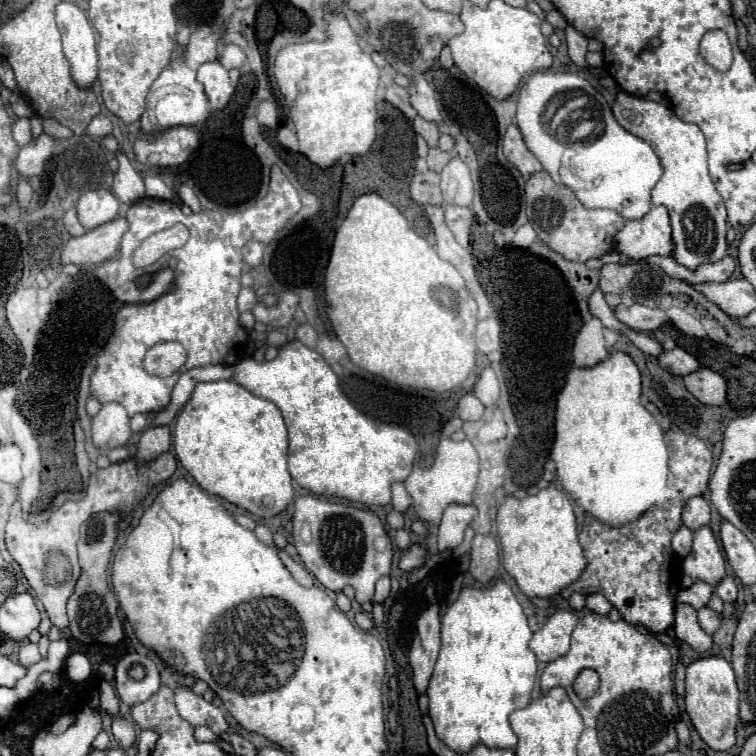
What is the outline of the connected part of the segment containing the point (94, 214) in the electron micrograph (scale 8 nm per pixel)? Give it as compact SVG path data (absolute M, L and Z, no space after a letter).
M105 188L85 192L77 202L79 220L87 230L115 220L119 216L119 212L121 212L119 200L115 198L113 192L109 192Z

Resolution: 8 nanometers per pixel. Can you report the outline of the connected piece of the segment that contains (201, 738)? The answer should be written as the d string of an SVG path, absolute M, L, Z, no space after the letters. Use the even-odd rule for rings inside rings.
M195 726L193 728L193 736L197 742L215 742L217 740L217 734L213 734L209 728L205 726Z

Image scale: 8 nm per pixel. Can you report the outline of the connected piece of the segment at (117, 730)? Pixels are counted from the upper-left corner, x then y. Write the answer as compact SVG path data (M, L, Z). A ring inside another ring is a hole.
M115 718L113 720L113 736L115 740L123 746L123 748L131 748L135 744L137 732L135 732L135 724L127 722L125 718Z

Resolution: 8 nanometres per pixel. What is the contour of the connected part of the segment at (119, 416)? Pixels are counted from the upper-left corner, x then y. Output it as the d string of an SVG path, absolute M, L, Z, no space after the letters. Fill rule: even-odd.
M107 402L101 406L97 416L93 416L91 430L93 430L93 444L97 448L125 446L131 436L129 416L121 404Z

